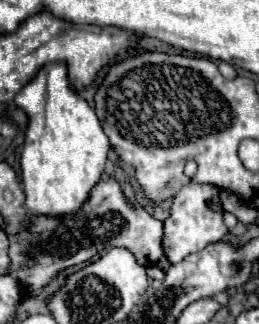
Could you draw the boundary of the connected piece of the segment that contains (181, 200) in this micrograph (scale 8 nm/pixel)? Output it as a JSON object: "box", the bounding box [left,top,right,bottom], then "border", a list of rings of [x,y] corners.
{"box":[162,180,228,264],"border":[[[190,180],[186,186],[180,188],[180,192],[174,196],[172,200],[172,208],[170,208],[170,216],[164,222],[164,238],[162,238],[162,248],[164,254],[168,258],[168,262],[176,264],[180,262],[186,254],[196,252],[216,240],[222,240],[228,234],[228,228],[224,224],[224,214],[222,212],[214,212],[210,202],[212,196],[216,196],[220,192],[218,186],[212,184],[198,184],[194,180]]]}

